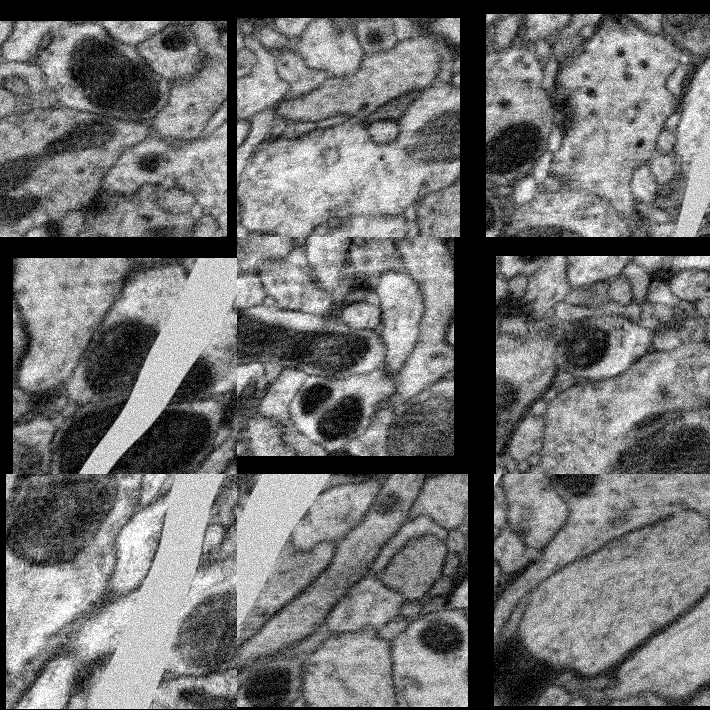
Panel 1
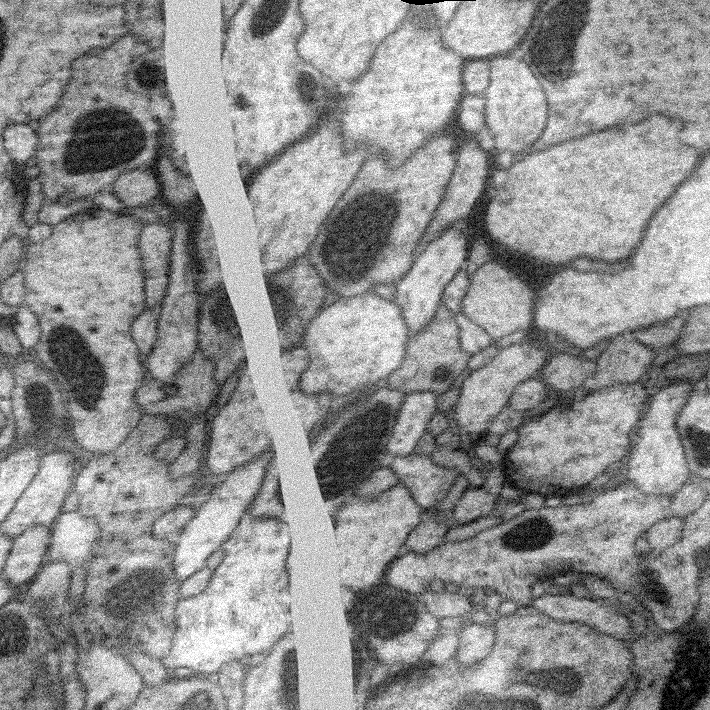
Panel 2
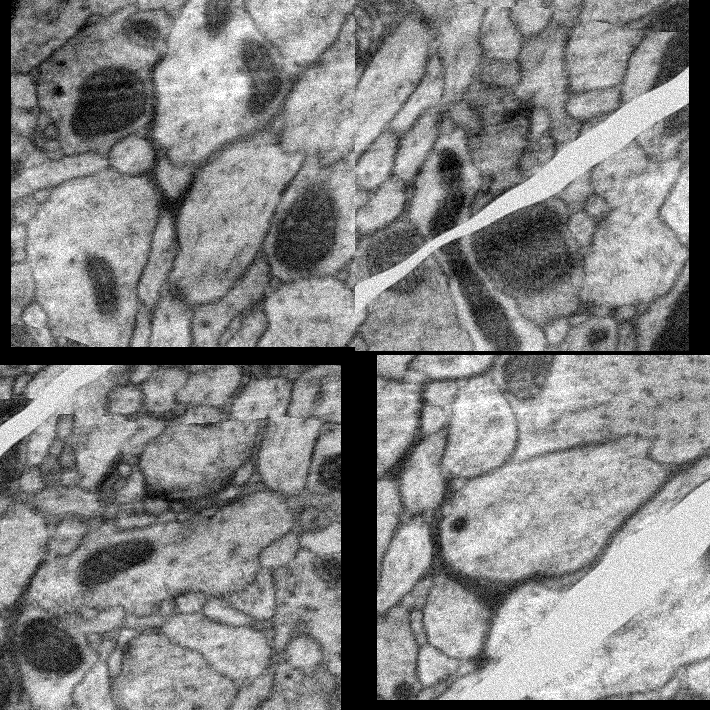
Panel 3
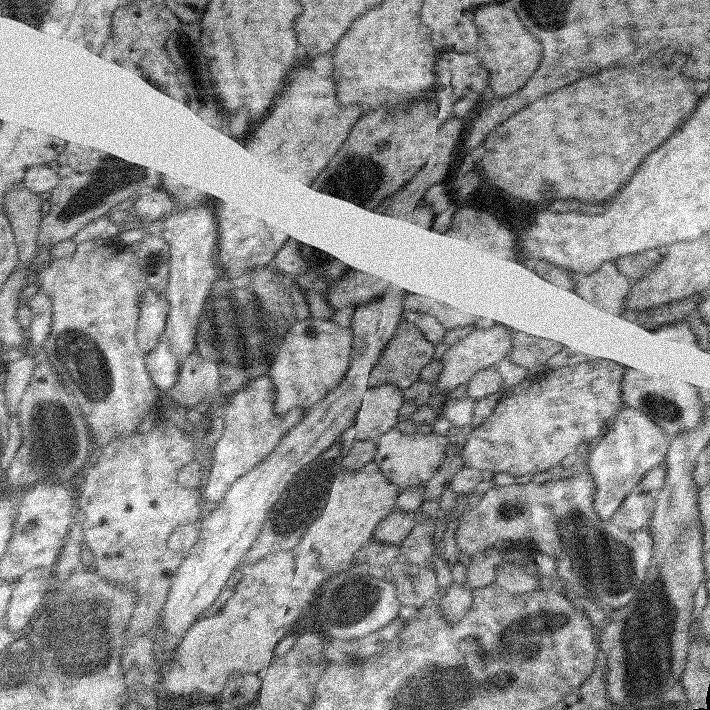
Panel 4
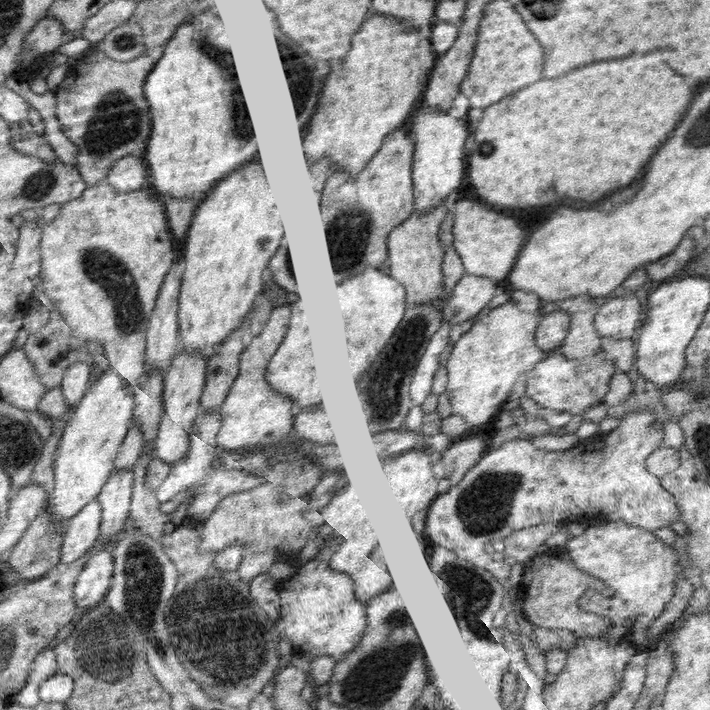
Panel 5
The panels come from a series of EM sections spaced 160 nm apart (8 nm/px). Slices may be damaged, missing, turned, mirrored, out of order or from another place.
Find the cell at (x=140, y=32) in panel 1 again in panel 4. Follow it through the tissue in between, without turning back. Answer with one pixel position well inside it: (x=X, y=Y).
(x=636, y=444)

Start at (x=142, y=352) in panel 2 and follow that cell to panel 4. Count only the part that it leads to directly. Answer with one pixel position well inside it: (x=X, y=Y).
(x=155, y=309)

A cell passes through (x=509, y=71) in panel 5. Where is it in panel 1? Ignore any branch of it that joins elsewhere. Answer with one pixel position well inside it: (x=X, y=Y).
(x=535, y=512)

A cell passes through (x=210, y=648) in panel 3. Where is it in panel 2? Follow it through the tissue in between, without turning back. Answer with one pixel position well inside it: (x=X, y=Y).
(x=567, y=607)

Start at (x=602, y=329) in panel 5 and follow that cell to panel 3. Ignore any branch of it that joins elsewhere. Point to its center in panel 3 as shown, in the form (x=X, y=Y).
(x=212, y=388)

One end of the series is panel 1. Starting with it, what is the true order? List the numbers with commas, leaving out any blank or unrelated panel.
1, 4, 2, 3, 5

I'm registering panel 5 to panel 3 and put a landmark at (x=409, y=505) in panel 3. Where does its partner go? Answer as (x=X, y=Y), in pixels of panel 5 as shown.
(x=437, y=132)

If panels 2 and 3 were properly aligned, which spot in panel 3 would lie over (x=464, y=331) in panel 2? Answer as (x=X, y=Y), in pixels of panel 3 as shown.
(x=424, y=653)

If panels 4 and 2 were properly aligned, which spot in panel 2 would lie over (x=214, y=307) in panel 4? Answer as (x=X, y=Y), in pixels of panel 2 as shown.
(x=213, y=289)

